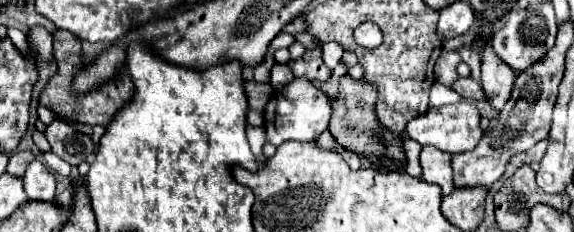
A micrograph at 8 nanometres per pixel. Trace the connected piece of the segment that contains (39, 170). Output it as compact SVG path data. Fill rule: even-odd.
M34 160L22 178L24 190L30 200L54 200L56 180L54 174L38 160Z

